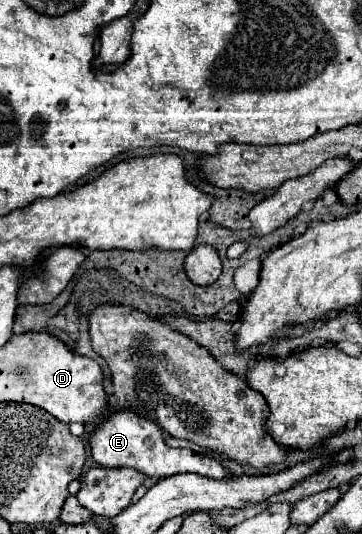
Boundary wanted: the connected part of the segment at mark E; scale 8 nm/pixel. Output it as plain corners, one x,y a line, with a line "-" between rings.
122,410
112,414
106,422
102,422
92,438
90,438
90,446
92,446
92,456
100,466
106,468
134,468
136,472
144,474
150,480
162,480
174,474
200,474
212,480
222,480
228,476
228,472
222,468
220,462
212,460
210,456
200,456
192,450
180,450
180,448
170,448
166,446
164,438
162,438
162,430
146,418
136,416
130,410

